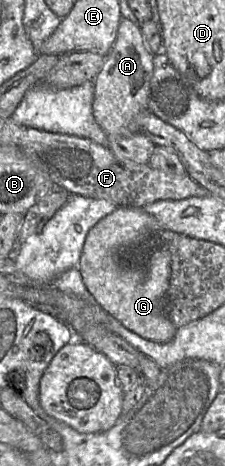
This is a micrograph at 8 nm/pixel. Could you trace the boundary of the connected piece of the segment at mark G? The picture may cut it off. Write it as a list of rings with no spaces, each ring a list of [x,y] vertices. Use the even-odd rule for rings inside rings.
[[[118,206],[89,231],[78,263],[86,288],[100,306],[133,333],[157,343],[170,342],[177,332],[167,316],[171,257],[161,246],[163,230],[143,208]],[[127,249],[134,252],[129,263],[121,258]]]

